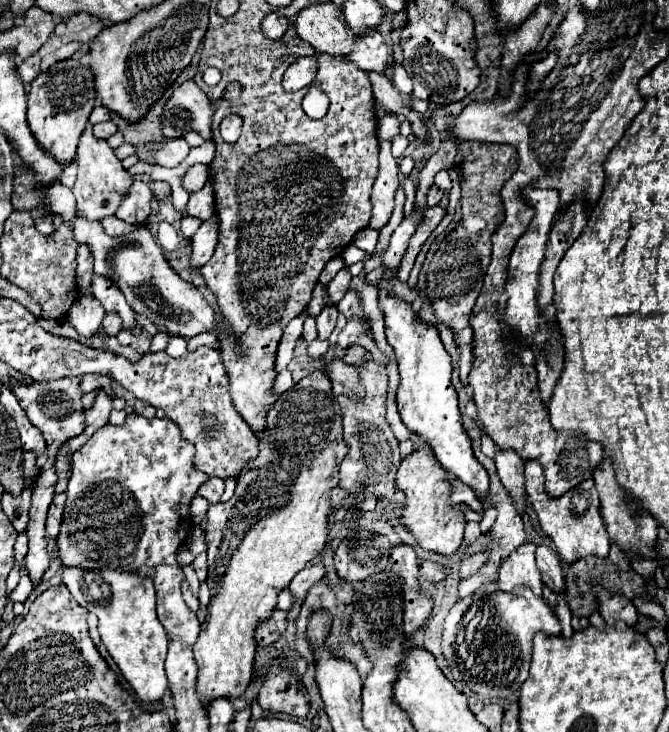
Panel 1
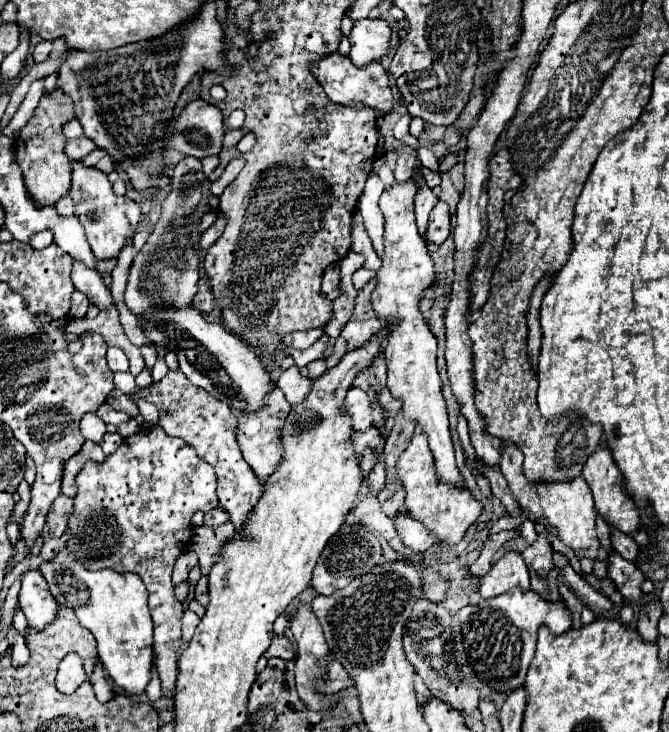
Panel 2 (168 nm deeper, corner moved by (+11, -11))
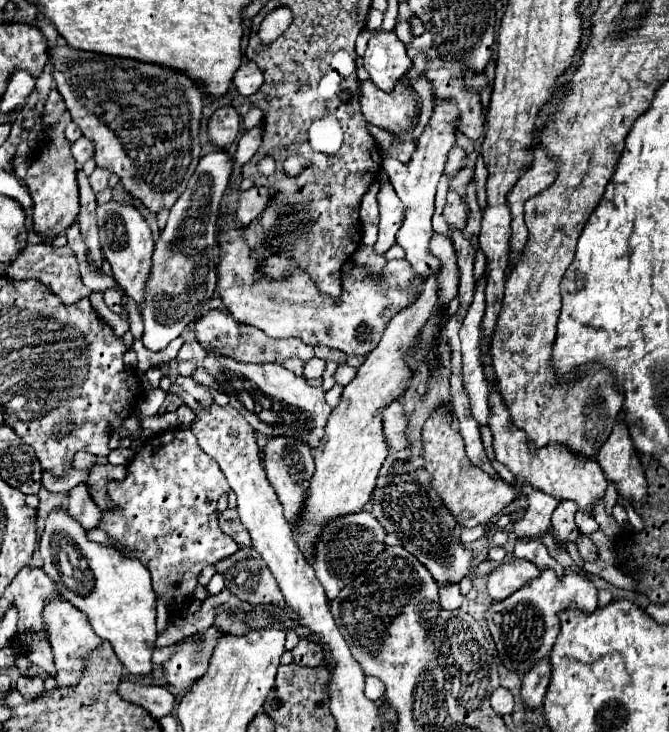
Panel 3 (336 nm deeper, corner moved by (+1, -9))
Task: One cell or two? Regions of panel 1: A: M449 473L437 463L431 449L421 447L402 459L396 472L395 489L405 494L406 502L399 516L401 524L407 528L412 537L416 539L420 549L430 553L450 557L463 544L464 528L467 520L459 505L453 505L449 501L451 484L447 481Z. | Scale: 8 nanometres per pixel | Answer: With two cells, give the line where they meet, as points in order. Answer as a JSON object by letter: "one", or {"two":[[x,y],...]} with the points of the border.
{"A":"one"}

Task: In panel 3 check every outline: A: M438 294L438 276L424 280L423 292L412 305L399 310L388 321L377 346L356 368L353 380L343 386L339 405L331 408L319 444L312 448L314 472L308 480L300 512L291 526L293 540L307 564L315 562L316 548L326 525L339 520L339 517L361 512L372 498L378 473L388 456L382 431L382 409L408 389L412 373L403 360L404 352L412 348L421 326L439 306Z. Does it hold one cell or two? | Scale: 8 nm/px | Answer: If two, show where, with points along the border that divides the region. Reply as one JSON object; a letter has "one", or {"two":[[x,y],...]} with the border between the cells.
{"A":"one"}

